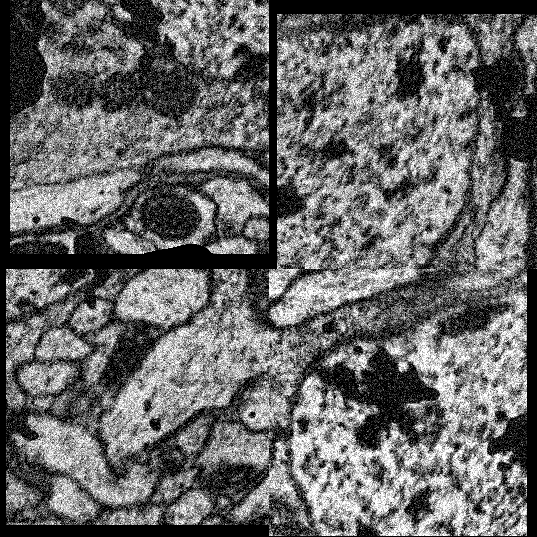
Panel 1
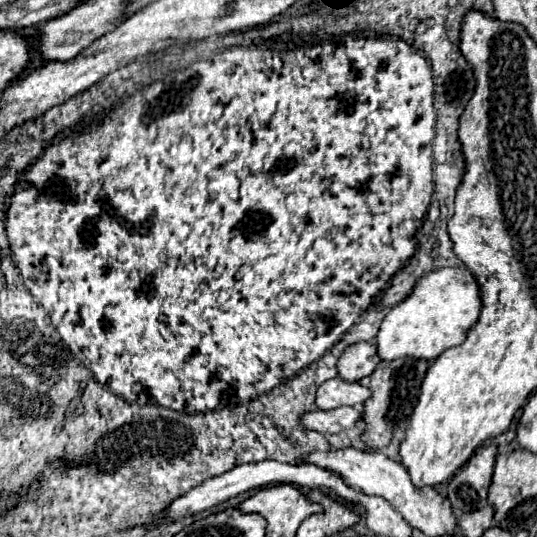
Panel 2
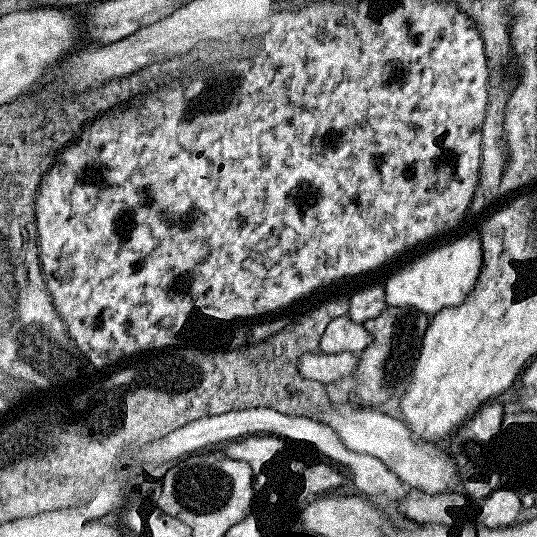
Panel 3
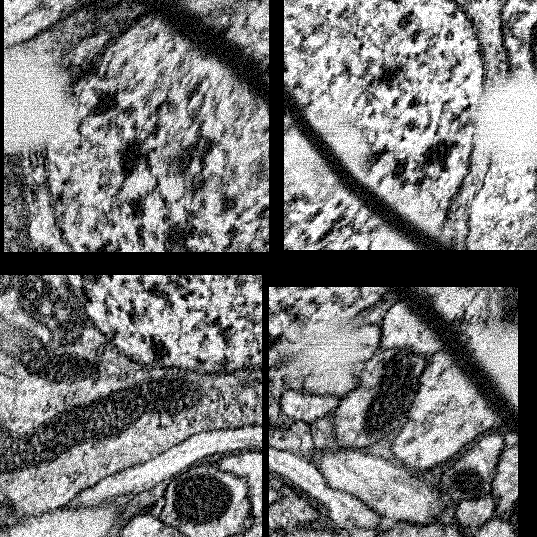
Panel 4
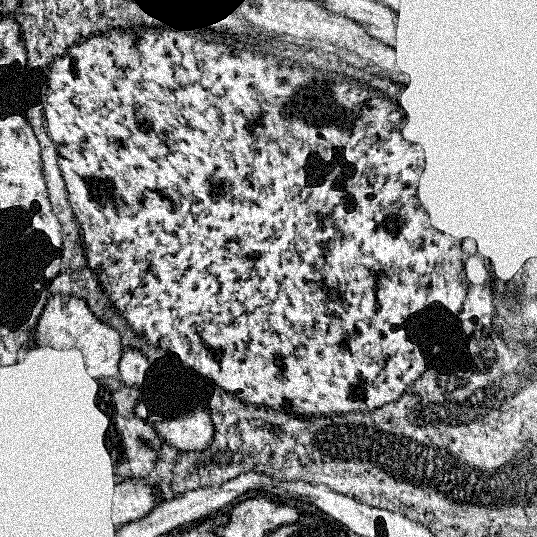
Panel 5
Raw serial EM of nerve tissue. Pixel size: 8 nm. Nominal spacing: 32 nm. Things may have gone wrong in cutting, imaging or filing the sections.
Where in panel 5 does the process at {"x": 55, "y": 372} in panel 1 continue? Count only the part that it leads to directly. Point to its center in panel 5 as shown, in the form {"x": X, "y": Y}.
{"x": 194, "y": 431}

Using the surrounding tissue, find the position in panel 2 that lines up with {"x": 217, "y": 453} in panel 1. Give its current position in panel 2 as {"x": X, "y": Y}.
{"x": 507, "y": 487}

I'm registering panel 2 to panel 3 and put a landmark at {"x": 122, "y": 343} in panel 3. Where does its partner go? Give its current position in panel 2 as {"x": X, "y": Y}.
{"x": 101, "y": 339}

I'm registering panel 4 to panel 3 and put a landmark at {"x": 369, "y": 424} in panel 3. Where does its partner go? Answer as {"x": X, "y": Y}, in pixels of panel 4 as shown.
{"x": 351, "y": 464}

